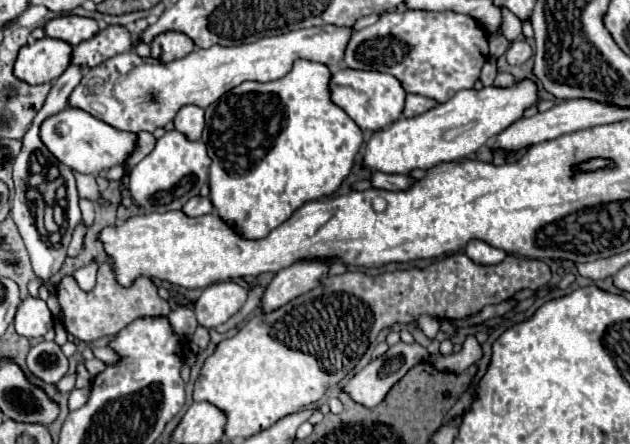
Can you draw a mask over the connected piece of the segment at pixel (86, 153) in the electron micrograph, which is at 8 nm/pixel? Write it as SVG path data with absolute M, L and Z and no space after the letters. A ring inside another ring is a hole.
M65 108L63 112L47 118L41 124L41 140L59 162L81 174L99 174L113 166L125 164L137 148L137 134L121 132L79 108Z

